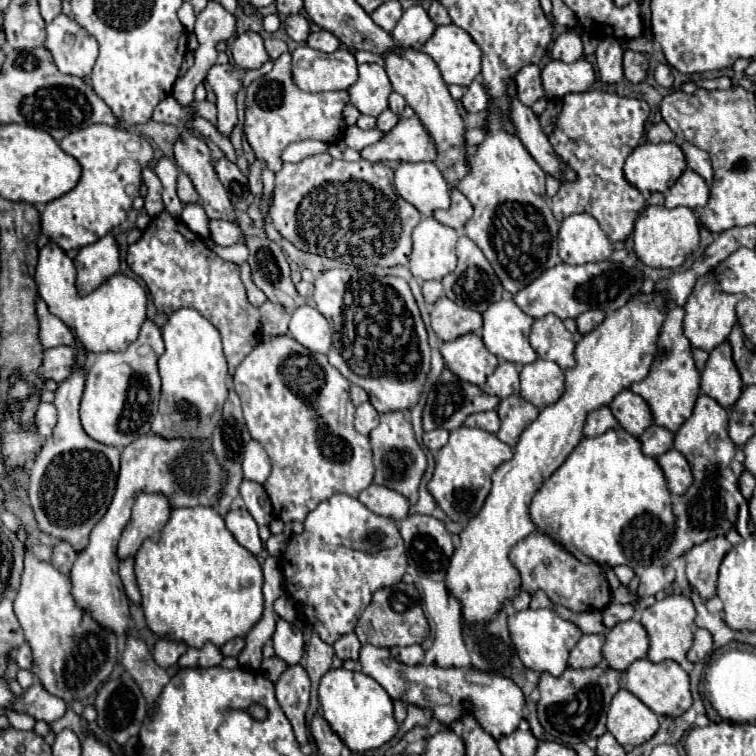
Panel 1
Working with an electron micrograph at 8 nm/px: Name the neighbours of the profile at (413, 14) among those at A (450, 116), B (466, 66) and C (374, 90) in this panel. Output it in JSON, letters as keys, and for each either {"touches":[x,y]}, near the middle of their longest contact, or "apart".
{"A":{"touches":[411,46]},"B":{"touches":[430,37]},"C":"apart"}

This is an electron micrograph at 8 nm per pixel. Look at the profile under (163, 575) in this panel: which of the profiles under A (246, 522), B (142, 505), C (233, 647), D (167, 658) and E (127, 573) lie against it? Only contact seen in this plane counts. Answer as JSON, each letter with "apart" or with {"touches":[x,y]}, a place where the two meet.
{"A":{"touches":[237,539]},"B":{"touches":[157,537]},"C":{"touches":[232,639]},"D":{"touches":[176,640]},"E":{"touches":[136,580]}}

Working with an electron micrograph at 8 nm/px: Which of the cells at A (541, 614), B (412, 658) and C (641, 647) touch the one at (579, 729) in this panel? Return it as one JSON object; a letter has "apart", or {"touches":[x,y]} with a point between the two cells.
{"A":{"touches":[554,675]},"B":"apart","C":{"touches":[613,667]}}

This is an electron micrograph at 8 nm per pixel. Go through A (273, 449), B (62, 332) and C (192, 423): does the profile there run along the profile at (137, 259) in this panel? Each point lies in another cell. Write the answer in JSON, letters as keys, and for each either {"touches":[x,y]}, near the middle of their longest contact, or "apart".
{"A":{"touches":[243,359]},"B":"apart","C":{"touches":[215,327]}}

